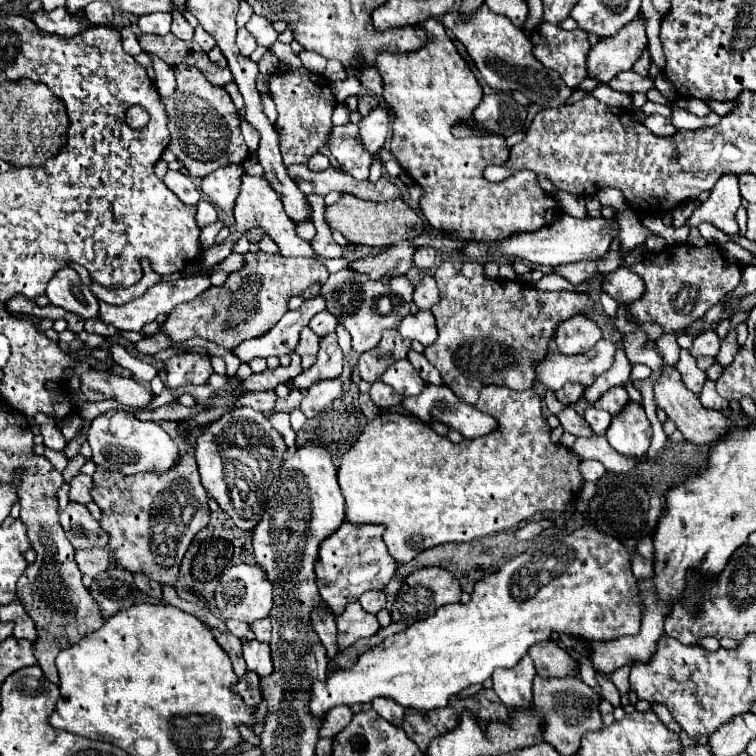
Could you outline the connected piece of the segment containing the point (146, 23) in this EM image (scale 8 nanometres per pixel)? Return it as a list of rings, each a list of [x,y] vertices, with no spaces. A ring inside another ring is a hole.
[[[154,12],[140,16],[138,28],[144,34],[156,34],[156,36],[166,36],[170,34],[170,24],[172,24],[172,14],[170,12]]]

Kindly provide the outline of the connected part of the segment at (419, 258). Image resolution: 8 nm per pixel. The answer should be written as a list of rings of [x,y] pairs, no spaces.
[[[422,246],[416,250],[414,254],[414,264],[420,268],[420,270],[428,270],[434,266],[434,248],[432,246]]]

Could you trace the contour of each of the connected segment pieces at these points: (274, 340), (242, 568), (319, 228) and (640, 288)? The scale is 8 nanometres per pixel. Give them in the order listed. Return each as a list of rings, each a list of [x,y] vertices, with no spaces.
[[[318,294],[312,300],[304,300],[304,304],[298,310],[288,310],[280,322],[268,330],[268,334],[244,340],[240,346],[232,350],[234,356],[238,356],[244,364],[248,364],[252,358],[270,358],[270,356],[284,356],[292,354],[298,346],[300,332],[308,326],[314,314],[322,312],[326,308],[326,300],[322,294]]]
[[[240,562],[240,564],[228,568],[220,576],[214,598],[216,598],[216,606],[218,606],[220,614],[222,614],[222,618],[232,618],[232,620],[242,620],[242,622],[252,624],[254,620],[266,618],[270,614],[274,588],[268,582],[268,578],[266,578],[266,574],[264,574],[264,570],[260,566]]]
[[[314,218],[312,224],[316,228],[316,236],[310,242],[314,254],[324,256],[324,258],[340,258],[342,256],[342,248],[334,242],[334,238],[330,234],[330,226],[326,224],[326,220],[324,218]]]
[[[618,268],[614,272],[608,272],[600,284],[602,292],[612,296],[618,304],[634,302],[644,292],[644,282],[638,274],[630,272],[628,268]]]

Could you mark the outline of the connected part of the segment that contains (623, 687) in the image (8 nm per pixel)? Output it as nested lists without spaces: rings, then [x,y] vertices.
[[[630,664],[624,666],[624,668],[620,668],[620,670],[616,670],[616,672],[612,674],[612,682],[614,682],[614,686],[618,688],[618,692],[620,692],[622,696],[628,694],[628,690],[630,690],[628,676],[630,676]]]

